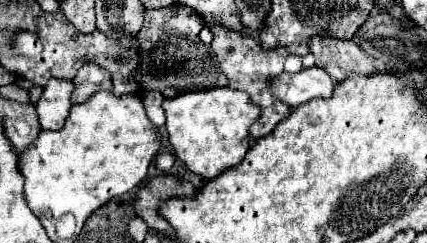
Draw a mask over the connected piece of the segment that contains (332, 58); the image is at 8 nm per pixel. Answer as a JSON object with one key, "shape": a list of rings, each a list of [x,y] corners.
{"shape":[[[315,35],[309,41],[309,51],[317,59],[317,67],[325,69],[337,81],[343,81],[347,73],[365,73],[371,75],[377,71],[373,57],[365,55],[355,41],[341,41],[335,37]]]}

